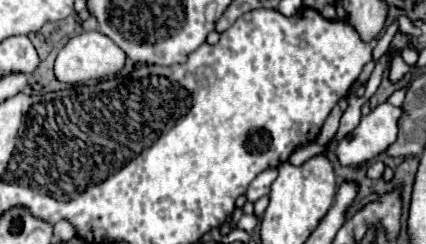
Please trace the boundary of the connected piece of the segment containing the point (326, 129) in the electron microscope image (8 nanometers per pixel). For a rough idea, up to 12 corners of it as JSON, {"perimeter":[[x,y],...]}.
{"perimeter":[[348,96],[336,104],[324,122],[317,143],[326,146],[336,134]]}

